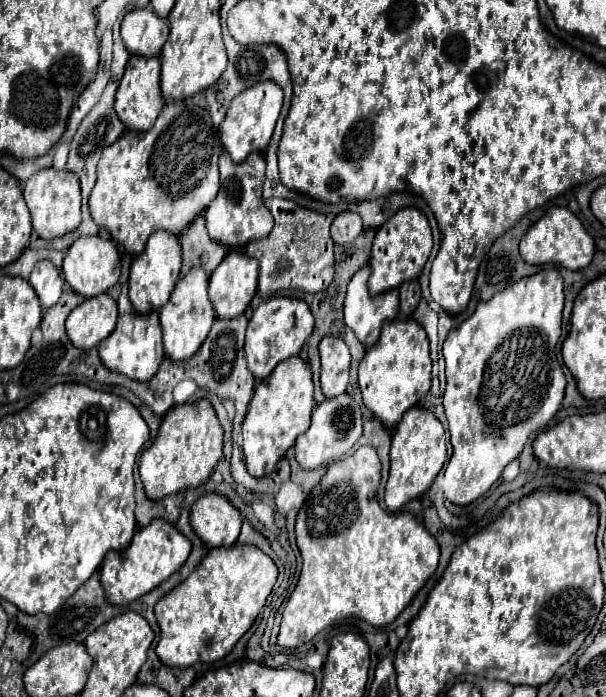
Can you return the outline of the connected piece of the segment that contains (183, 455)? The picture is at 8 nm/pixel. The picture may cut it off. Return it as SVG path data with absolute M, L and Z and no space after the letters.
M208 399L174 405L164 415L158 437L142 453L138 463L146 497L158 501L168 495L176 495L186 487L198 487L206 483L218 459L222 457L222 435L224 431Z

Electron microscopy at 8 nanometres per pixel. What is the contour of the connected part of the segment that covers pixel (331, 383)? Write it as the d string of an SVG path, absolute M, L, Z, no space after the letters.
M322 337L318 351L322 363L322 391L326 397L336 397L344 393L348 385L350 351L340 337Z

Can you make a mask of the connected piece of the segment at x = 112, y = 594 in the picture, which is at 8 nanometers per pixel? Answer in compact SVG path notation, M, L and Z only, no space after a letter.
M154 519L148 527L138 529L130 547L122 551L110 551L102 561L100 583L104 587L106 601L112 605L128 605L134 599L150 593L186 563L190 547L190 541L164 519Z

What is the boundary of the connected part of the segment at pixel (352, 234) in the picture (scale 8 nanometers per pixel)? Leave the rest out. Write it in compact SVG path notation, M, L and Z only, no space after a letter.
M344 211L340 213L334 223L332 223L332 239L338 245L352 243L362 231L362 219L354 211Z

